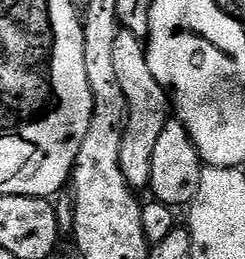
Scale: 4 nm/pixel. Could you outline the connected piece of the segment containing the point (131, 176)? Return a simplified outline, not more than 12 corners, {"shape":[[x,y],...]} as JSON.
{"shape":[[114,37],[114,77],[128,106],[122,177],[150,181],[170,96],[150,73],[145,40]]}

